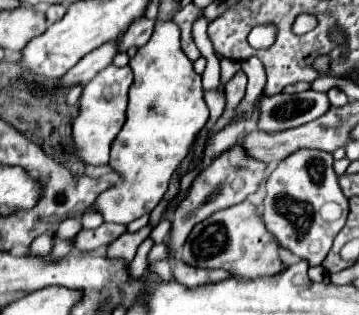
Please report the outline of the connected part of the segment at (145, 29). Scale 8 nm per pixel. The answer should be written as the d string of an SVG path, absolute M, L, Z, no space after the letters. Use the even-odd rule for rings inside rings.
M143 18L143 20L137 20L129 26L129 30L123 34L121 42L119 42L119 52L125 52L129 50L131 46L135 48L141 48L143 44L149 42L151 34L153 34L155 28L155 20L149 20L149 18Z

